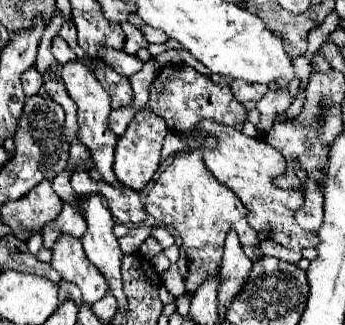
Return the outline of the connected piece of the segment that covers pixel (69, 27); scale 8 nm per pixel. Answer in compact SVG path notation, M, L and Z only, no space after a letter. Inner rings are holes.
M73 21L63 23L63 27L61 27L61 31L59 31L59 37L61 37L63 41L67 41L67 45L69 45L71 51L77 55L77 59L85 59L85 57L83 57L83 49L79 49L79 45L77 45L77 29L75 29L75 23L73 23Z

